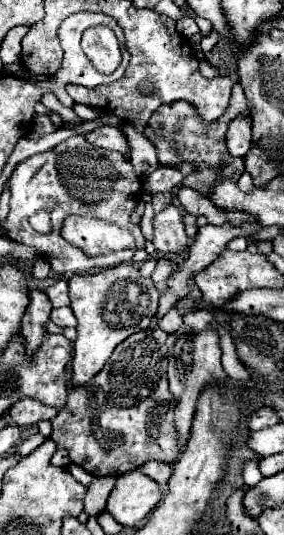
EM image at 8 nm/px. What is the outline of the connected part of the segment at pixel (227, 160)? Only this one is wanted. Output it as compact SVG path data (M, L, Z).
M239 82L233 84L233 90L231 90L231 102L225 110L225 114L213 122L213 126L209 126L209 130L205 132L203 126L201 126L201 120L185 120L185 116L195 116L197 118L197 112L191 110L189 102L185 100L177 100L177 102L171 102L171 104L163 104L159 106L151 120L149 120L149 128L157 134L157 136L163 136L163 138L171 138L173 144L175 144L175 150L177 154L181 156L181 160L185 162L191 162L195 164L195 172L185 176L183 178L183 186L187 188L193 188L193 190L199 190L203 196L207 196L213 186L221 180L221 178L239 178L243 174L243 158L233 158L229 152L227 152L227 146L225 146L225 134L227 134L227 128L229 128L229 122L235 120L241 112L247 110L247 100L245 100L245 94L243 94L243 88Z

